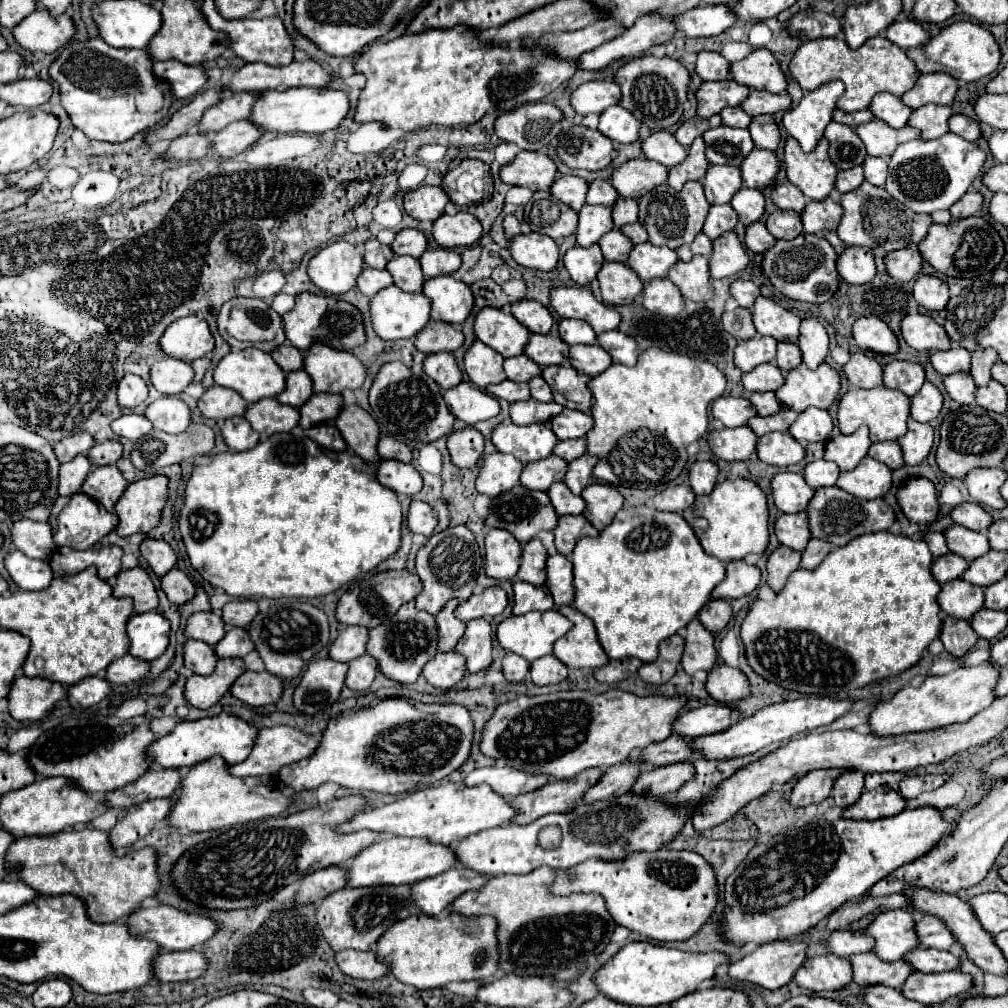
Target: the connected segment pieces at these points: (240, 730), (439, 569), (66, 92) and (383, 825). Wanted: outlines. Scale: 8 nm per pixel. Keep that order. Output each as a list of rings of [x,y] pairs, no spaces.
[[[224,712],[212,718],[178,722],[170,734],[154,740],[148,746],[146,758],[160,768],[176,768],[176,770],[190,768],[192,764],[196,764],[196,760],[206,760],[208,756],[222,756],[228,764],[238,764],[244,762],[244,758],[252,750],[252,740],[256,732],[258,730],[248,722],[244,722],[242,718]]]
[[[450,526],[438,534],[434,534],[424,548],[418,550],[416,556],[416,572],[424,584],[424,590],[420,596],[416,596],[416,608],[426,610],[430,614],[438,614],[444,604],[450,598],[456,598],[460,602],[468,600],[472,596],[472,590],[476,586],[476,578],[480,568],[484,566],[478,542],[466,526]]]
[[[100,38],[64,46],[48,74],[58,84],[60,104],[72,124],[90,140],[126,142],[136,132],[156,126],[172,104],[168,84],[152,76],[152,58],[146,50],[118,50]]]
[[[446,782],[442,786],[430,786],[424,790],[410,792],[404,798],[378,808],[364,808],[354,818],[340,824],[336,832],[356,832],[366,828],[406,838],[426,838],[432,844],[456,846],[456,842],[460,842],[468,834],[508,824],[514,814],[514,808],[502,796],[496,796],[488,788],[488,784],[468,788],[462,782]]]

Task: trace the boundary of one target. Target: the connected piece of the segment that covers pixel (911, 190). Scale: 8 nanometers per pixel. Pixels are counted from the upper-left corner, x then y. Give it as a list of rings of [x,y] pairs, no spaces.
[[[948,134],[940,140],[910,140],[900,144],[892,158],[888,158],[890,170],[886,186],[890,196],[912,208],[914,212],[934,212],[934,210],[948,210],[956,200],[960,200],[972,186],[974,178],[980,174],[986,154],[972,142]]]

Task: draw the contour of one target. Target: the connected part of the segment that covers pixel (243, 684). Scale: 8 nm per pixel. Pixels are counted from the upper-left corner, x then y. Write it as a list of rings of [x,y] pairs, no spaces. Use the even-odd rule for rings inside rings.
[[[246,670],[230,688],[232,696],[250,704],[250,706],[268,706],[276,704],[282,698],[284,684],[278,676],[270,672],[252,672]]]

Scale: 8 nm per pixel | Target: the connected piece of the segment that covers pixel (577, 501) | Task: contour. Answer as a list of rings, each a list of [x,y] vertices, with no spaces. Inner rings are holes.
[[[556,482],[550,486],[548,496],[552,500],[552,506],[556,508],[558,516],[564,514],[582,514],[582,510],[586,508],[586,504],[582,504],[582,496],[576,496],[570,492],[570,488],[564,482]]]

